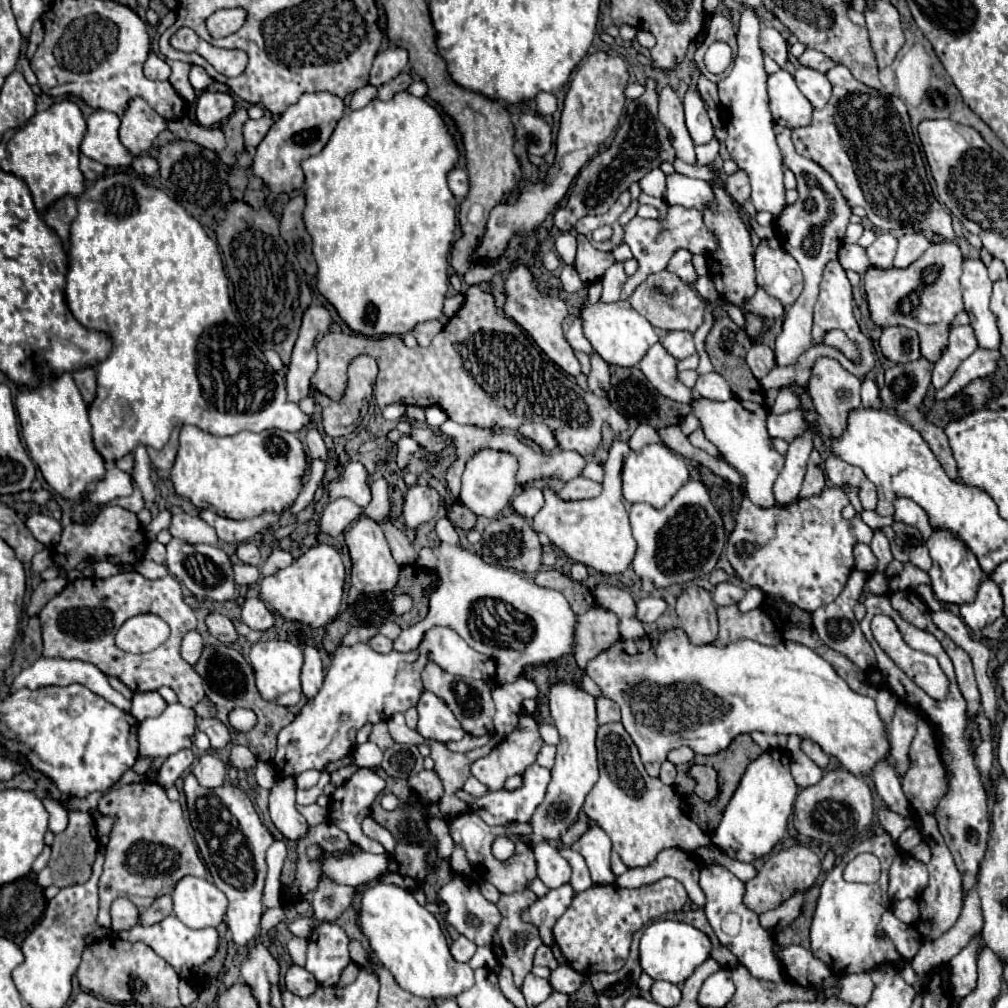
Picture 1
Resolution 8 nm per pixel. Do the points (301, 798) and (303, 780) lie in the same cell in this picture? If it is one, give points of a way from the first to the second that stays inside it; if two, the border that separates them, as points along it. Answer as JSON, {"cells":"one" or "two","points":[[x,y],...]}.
{"cells":"two","points":[[297,788],[300,788],[301,790],[312,788],[319,781],[320,772]]}

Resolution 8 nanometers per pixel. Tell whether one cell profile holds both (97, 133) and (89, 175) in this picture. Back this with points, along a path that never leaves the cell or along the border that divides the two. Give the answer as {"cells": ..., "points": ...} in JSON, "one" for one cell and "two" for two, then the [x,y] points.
{"cells":"two","points":[[81,154],[94,159],[94,161],[98,161],[98,163],[102,163],[109,170]]}

